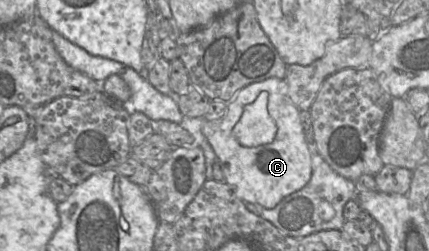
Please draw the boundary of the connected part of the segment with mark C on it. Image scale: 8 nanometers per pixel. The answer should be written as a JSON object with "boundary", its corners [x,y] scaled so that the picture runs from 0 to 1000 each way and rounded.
{"boundary":[[[636,307],[562,355],[529,410],[529,442],[515,470],[506,478],[476,470],[471,482],[471,530],[515,645],[522,725],[543,749],[550,781],[569,809],[597,809],[634,833],[657,793],[704,753],[723,721],[727,625],[697,454],[699,438],[671,382],[667,323]]]}

